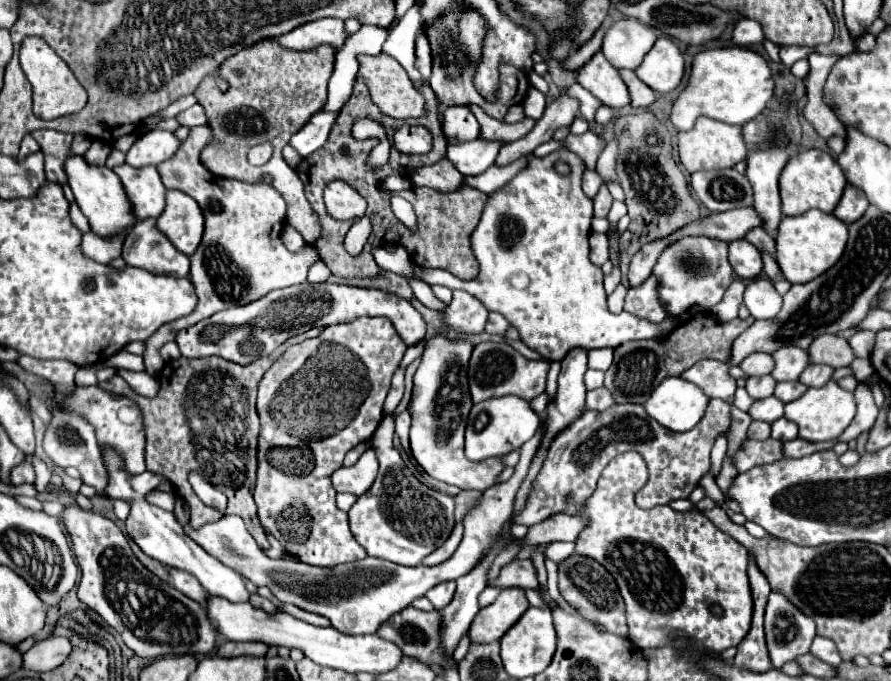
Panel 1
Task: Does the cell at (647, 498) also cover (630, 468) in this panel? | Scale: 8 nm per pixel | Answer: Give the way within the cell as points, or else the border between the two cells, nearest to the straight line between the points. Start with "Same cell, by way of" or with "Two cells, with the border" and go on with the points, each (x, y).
Two cells, with the border (615, 457), (623, 452), (634, 450), (639, 452), (647, 463), (649, 480), (634, 497), (635, 504), (639, 508), (651, 509), (660, 505), (666, 505)

